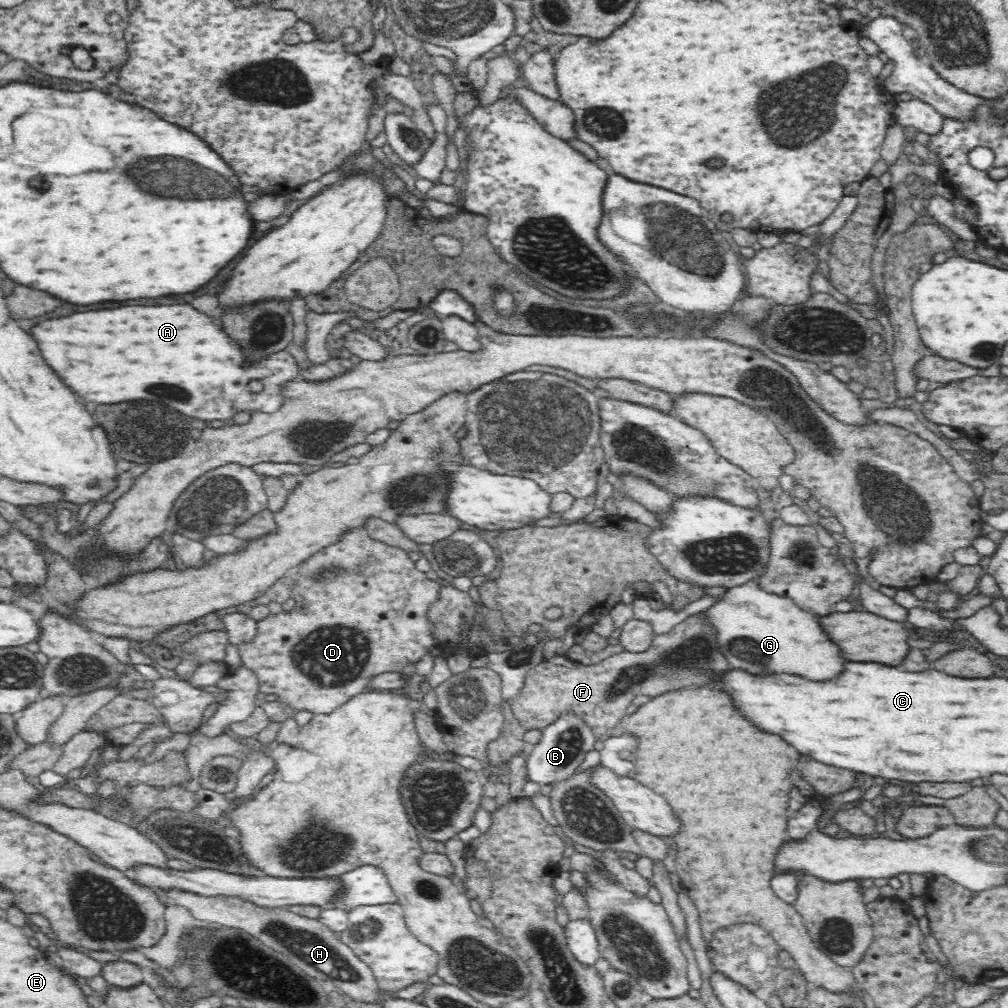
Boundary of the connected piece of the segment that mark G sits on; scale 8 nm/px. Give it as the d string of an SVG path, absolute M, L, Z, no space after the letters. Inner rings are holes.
M750 580L740 586L727 589L717 597L716 602L706 610L706 613L718 631L718 644L726 654L732 670L744 670L758 678L792 674L810 682L834 680L846 670L842 648L836 642L832 642L826 630L820 626L822 614L814 614L814 610L796 606L791 598L766 592L759 586L757 580Z

